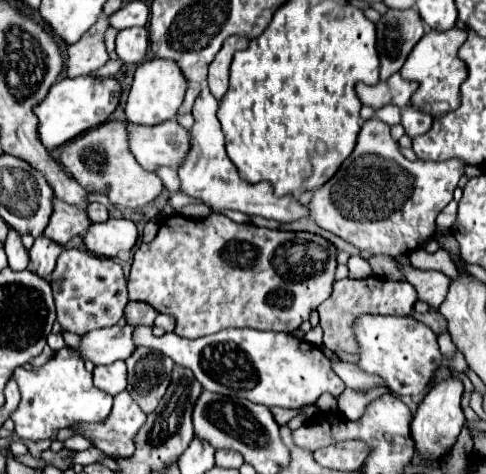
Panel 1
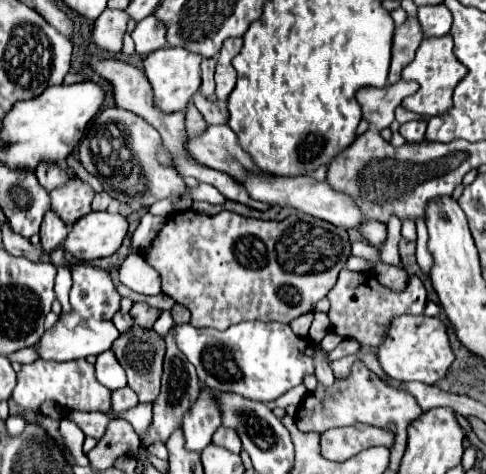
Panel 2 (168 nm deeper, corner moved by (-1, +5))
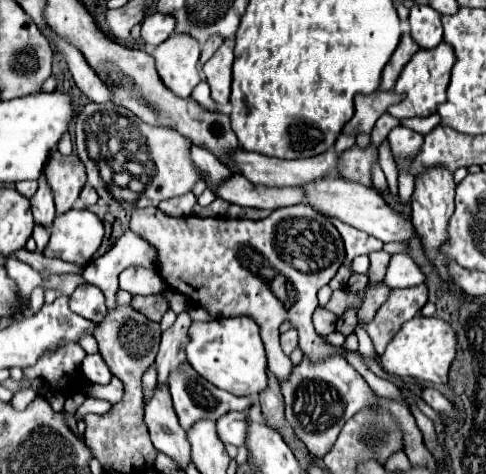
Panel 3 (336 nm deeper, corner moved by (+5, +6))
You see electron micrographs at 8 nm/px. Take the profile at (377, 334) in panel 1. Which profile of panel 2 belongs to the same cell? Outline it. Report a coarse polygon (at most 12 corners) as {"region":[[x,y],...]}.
{"region":[[397,316],[379,346],[387,376],[435,384],[455,354],[445,324]]}

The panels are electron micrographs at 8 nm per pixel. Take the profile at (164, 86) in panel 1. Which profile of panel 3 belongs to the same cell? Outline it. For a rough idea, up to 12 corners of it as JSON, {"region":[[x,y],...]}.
{"region":[[171,35],[153,49],[163,85],[189,97],[199,83],[199,43]]}

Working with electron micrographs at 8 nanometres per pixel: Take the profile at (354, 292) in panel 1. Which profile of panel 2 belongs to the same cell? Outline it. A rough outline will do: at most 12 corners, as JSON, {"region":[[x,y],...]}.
{"region":[[341,270],[327,294],[339,336],[381,346],[395,316],[421,314],[417,276],[393,292]]}

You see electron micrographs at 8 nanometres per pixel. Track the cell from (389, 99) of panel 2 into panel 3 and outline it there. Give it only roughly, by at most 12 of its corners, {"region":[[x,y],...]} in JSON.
{"region":[[401,93],[355,95],[355,115],[343,133],[369,133]]}

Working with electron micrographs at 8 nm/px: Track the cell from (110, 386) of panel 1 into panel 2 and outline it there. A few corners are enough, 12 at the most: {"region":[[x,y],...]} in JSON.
{"region":[[111,350],[97,356],[97,380],[109,390],[127,384]]}

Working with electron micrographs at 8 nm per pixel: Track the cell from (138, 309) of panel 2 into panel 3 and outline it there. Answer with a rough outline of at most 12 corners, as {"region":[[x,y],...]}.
{"region":[[135,295],[131,307],[159,323],[169,309],[165,295]]}

